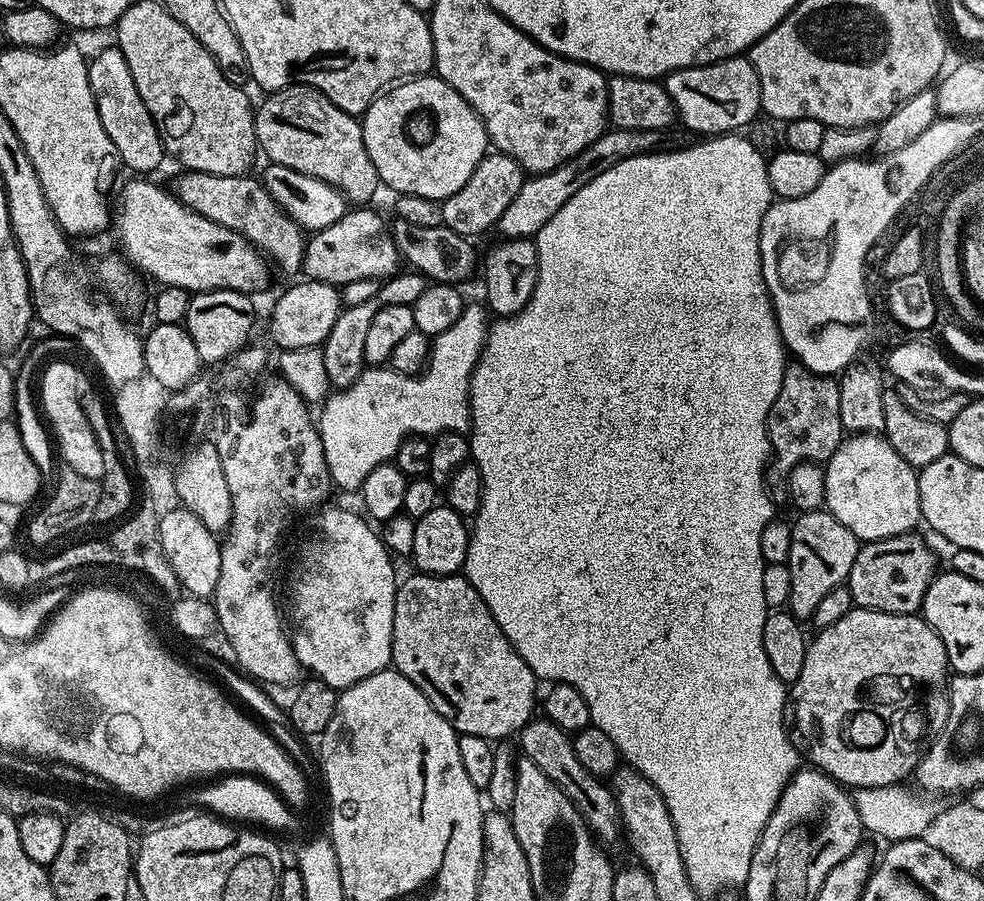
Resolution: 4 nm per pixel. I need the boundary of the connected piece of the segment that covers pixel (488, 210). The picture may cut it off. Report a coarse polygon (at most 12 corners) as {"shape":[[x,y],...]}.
{"shape":[[489,151],[441,203],[443,227],[477,238],[514,202],[524,169]]}

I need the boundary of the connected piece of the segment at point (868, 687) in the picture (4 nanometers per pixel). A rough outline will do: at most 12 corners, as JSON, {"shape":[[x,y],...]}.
{"shape":[[858,607],[815,634],[792,745],[907,781],[948,719],[942,638]]}

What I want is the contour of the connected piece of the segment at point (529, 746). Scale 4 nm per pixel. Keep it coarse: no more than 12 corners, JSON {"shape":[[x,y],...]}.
{"shape":[[547,718],[520,729],[518,748],[610,835],[609,789],[574,758],[569,733]]}

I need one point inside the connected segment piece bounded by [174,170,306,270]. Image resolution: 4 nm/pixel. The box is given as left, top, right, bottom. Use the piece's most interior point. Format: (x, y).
(241, 204)

